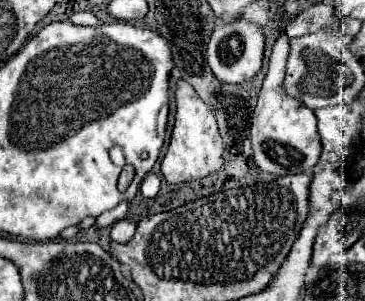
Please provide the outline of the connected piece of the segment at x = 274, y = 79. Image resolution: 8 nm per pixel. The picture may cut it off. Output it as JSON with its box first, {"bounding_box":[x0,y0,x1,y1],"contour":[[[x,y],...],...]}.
{"bounding_box":[250,33,320,175],"contour":[[[282,33],[274,45],[268,73],[264,85],[258,95],[258,105],[254,109],[252,127],[250,127],[250,141],[254,149],[254,161],[262,171],[274,175],[292,175],[292,173],[306,173],[310,171],[318,157],[320,157],[320,137],[316,129],[316,115],[312,109],[302,105],[298,99],[286,95],[282,83],[286,73],[286,59],[288,59],[288,35]]]}

